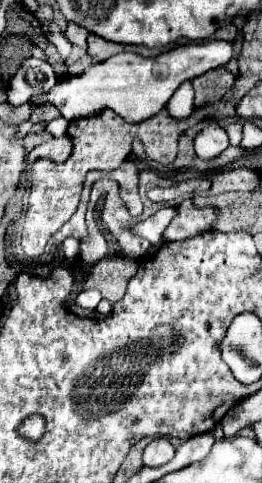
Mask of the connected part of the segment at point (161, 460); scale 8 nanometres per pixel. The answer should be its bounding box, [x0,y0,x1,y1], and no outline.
[142,438,176,467]

